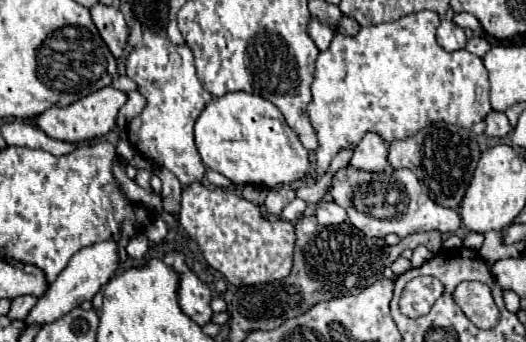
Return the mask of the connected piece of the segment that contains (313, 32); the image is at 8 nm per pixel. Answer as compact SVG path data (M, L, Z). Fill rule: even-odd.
M312 17L312 21L308 23L308 33L320 51L326 51L326 47L330 45L330 39L334 37L334 31L328 25L320 23L316 17Z

